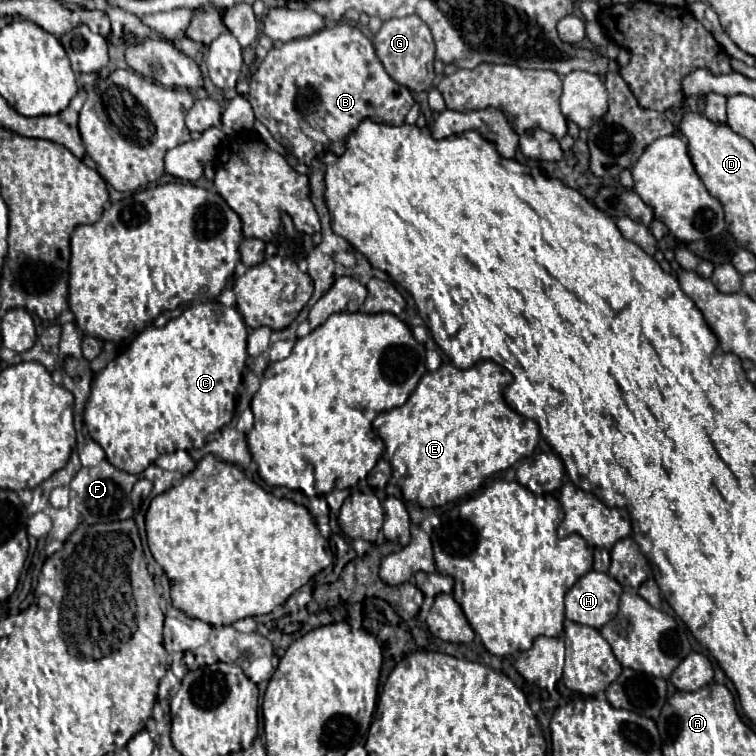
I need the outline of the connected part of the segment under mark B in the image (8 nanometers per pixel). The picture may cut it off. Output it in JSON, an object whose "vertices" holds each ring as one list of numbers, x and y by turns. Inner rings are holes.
{"vertices":[[346,22,272,48,250,80,248,96,254,116,270,130,274,140,290,148,302,164,310,164,324,150,342,154,344,138,364,118,384,124,402,124,414,104,410,90,386,74,374,54,372,42,356,26],[302,120,322,132,332,144,320,144,306,136,300,126]]}

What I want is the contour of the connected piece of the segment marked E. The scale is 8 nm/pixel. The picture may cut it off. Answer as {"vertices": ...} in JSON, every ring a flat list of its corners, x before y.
{"vertices":[[490,360,476,362,466,370,452,364,442,364,438,370,422,376,404,406,386,410,374,418,374,432,384,440,384,446,398,446,390,464,400,474,398,486,404,500,414,500,424,508,442,506,478,490,486,478,510,468,534,452,540,438,540,428,534,420,524,418,504,402,502,392,510,382,512,374]]}

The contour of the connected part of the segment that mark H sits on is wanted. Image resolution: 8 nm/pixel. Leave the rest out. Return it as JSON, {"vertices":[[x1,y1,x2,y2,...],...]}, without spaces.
{"vertices":[[590,570,566,592,566,618,602,628,616,616,620,594,622,586,610,574]]}

